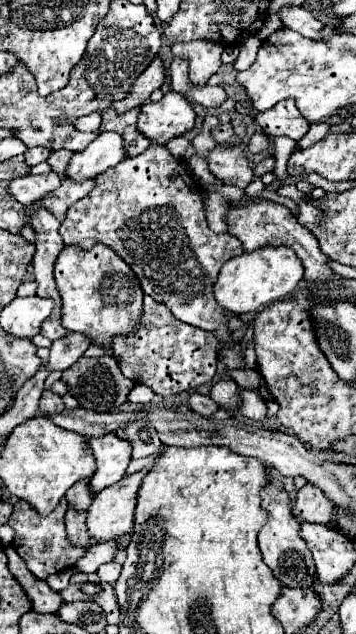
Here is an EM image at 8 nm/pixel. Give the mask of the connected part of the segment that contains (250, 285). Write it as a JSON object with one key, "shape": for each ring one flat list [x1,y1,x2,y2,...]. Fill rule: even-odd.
{"shape":[[264,246,256,252,246,252,242,256,234,256,224,262,220,268,218,280,214,284,214,298,216,302,234,314,246,314,246,312,258,312,264,306,284,300,288,294,294,292,298,282,302,280,304,266,302,260,294,254,292,248,280,246]]}

